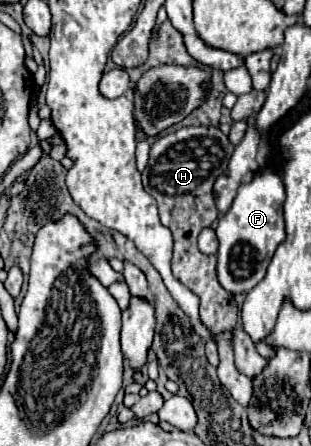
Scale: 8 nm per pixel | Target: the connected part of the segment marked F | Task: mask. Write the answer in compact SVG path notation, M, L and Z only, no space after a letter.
M267 167L259 171L253 181L239 187L231 209L219 219L219 225L215 229L219 239L217 277L229 293L247 293L265 277L275 249L285 239L283 201L285 189L281 175L275 167Z

